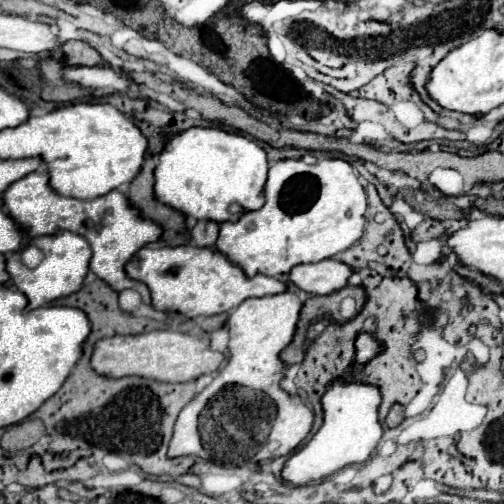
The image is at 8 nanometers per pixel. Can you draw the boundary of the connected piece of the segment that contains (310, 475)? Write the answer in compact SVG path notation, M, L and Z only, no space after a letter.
M346 376L336 378L326 386L326 392L320 398L320 402L324 410L324 422L320 430L312 436L310 442L298 448L284 462L282 478L292 486L304 486L314 480L324 480L326 476L332 476L334 472L342 470L348 464L366 462L382 438L382 426L378 420L382 394L380 388L376 388L374 384L354 382L348 380Z

